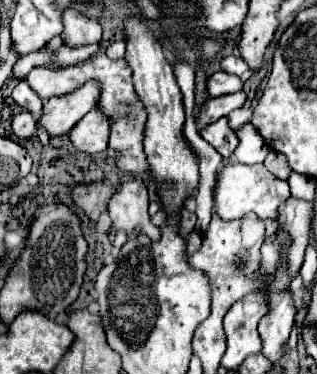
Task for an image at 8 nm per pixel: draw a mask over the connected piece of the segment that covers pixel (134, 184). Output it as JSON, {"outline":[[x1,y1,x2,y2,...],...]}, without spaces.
{"outline":[[125,176,121,180,121,184,117,186,117,192,113,194,113,200,109,202,109,216,111,216,113,228,123,230,127,234,127,238,137,238,139,234,143,234,151,240,159,240,161,230,151,224,151,216,149,216,147,208,149,208,149,194,147,194,147,188,145,188,143,180,133,178,133,176]]}

